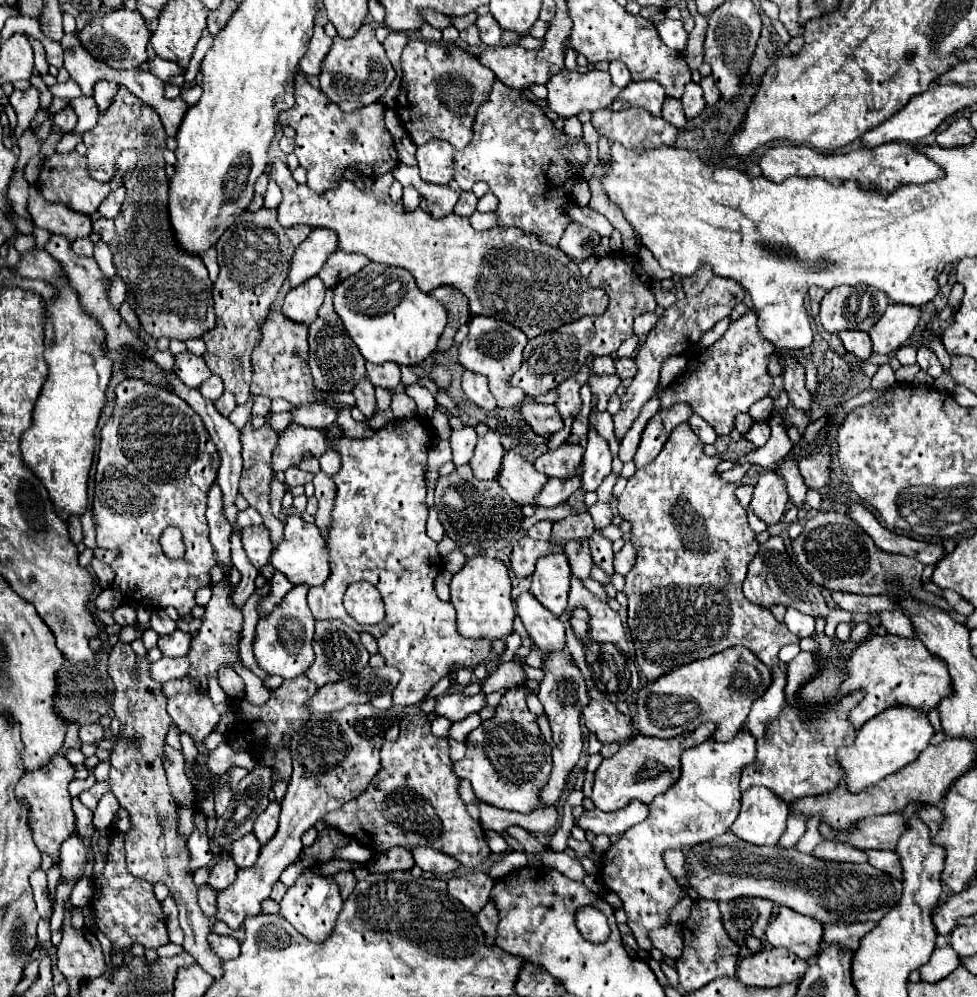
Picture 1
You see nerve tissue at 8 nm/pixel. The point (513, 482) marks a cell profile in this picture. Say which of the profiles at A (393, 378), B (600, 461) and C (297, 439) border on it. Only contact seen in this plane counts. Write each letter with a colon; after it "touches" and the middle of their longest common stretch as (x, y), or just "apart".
A: apart
B: apart
C: apart

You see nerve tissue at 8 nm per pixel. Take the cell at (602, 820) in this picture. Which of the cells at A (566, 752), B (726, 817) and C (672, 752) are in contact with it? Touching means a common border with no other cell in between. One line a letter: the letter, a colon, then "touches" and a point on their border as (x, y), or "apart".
A: apart
B: touches (639, 822)
C: touches (623, 806)

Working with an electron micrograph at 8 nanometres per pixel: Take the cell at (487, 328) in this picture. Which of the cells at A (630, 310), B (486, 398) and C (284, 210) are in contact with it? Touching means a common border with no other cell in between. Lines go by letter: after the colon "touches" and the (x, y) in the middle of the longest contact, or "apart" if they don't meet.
A: touches (515, 371)
B: touches (488, 383)
C: touches (503, 321)

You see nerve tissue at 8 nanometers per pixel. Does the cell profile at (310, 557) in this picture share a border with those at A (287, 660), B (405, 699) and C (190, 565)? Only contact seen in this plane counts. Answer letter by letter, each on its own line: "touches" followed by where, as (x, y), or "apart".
A: touches (302, 583)
B: touches (328, 564)
C: apart

